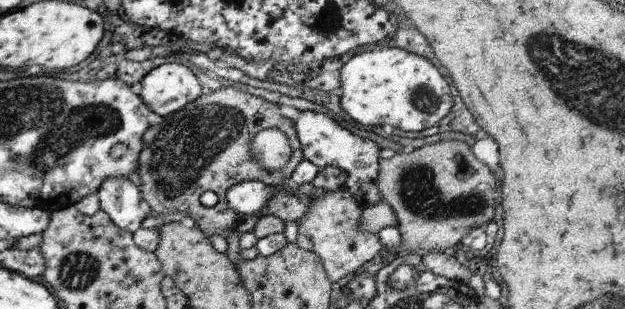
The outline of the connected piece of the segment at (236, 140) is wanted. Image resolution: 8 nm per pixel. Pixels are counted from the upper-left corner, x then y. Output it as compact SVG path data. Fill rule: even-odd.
M222 87L216 92L208 94L208 96L200 96L200 99L197 99L184 110L166 117L160 124L152 124L148 128L148 138L156 138L156 140L150 146L143 146L142 154L139 156L137 181L142 190L145 206L155 215L185 211L189 216L188 221L201 226L206 237L219 235L226 238L231 231L238 228L242 217L227 202L227 193L236 184L245 181L259 181L268 187L278 189L291 179L295 169L304 160L294 122L284 118L276 104L231 87ZM265 129L279 129L282 133L289 135L291 156L288 158L287 166L284 169L266 171L251 156L252 141L260 131ZM206 191L212 191L218 195L218 204L213 208L206 208L200 203L201 192L205 193Z

